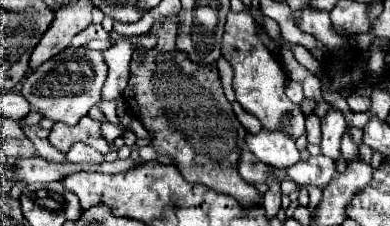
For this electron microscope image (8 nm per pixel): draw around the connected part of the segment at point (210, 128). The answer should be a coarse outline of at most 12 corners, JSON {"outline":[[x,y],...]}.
{"outline":[[176,51],[132,61],[124,101],[184,179],[244,205],[246,143],[218,69]]}

